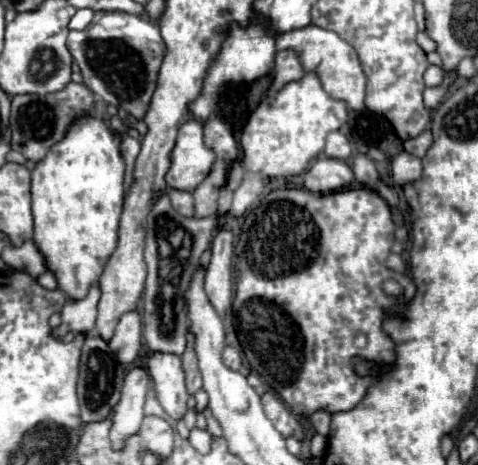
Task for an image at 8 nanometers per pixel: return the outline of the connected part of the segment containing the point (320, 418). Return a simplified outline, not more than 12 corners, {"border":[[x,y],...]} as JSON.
{"border":[[328,412],[310,414],[310,424],[322,436],[330,432]]}

